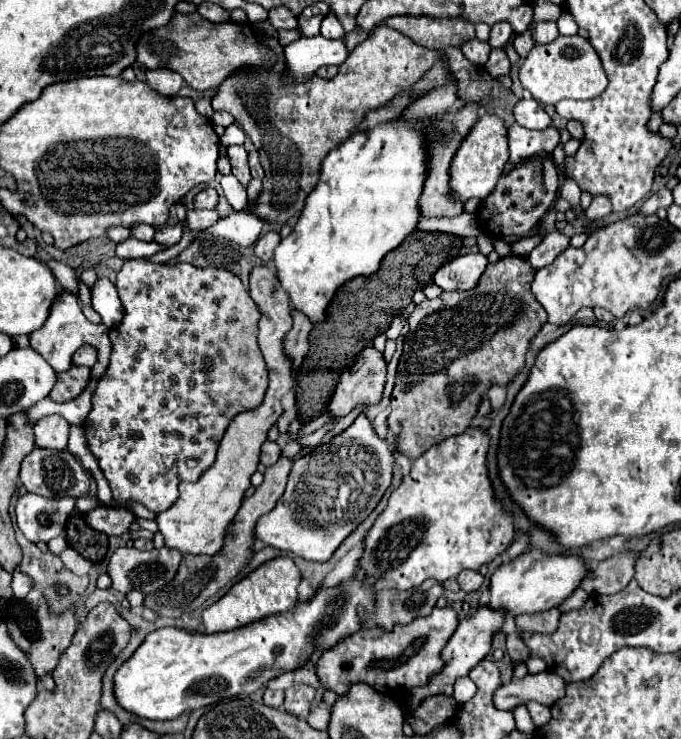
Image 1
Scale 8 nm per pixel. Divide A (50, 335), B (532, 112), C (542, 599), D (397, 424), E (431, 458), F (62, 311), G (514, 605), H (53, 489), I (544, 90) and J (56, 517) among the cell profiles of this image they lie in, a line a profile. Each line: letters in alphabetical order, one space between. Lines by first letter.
A F
B
C G
D
E
H
I
J

